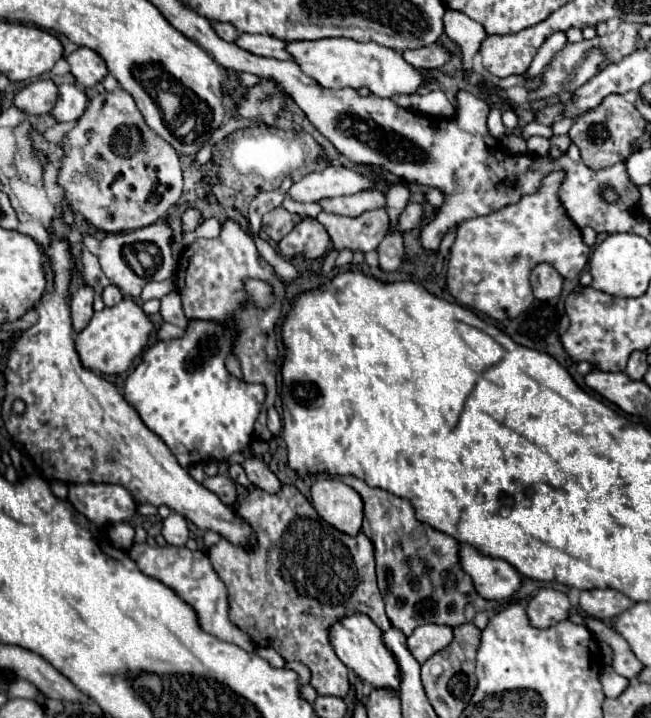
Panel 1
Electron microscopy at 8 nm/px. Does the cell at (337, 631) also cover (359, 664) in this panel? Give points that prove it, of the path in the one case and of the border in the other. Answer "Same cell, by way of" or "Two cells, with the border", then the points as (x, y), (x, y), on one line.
Same cell, by way of (349, 648)

